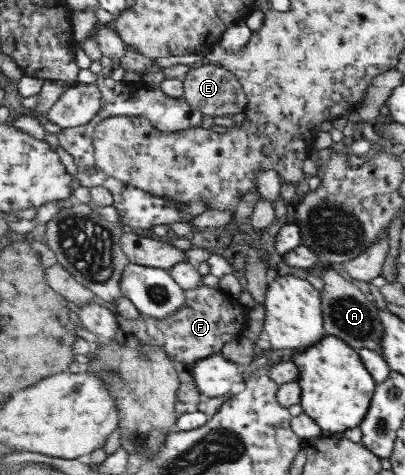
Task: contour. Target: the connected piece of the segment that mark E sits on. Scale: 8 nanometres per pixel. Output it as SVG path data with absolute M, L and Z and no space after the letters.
M208 63L191 68L184 79L184 99L202 114L216 116L230 116L246 110L248 95L240 79L225 66Z

